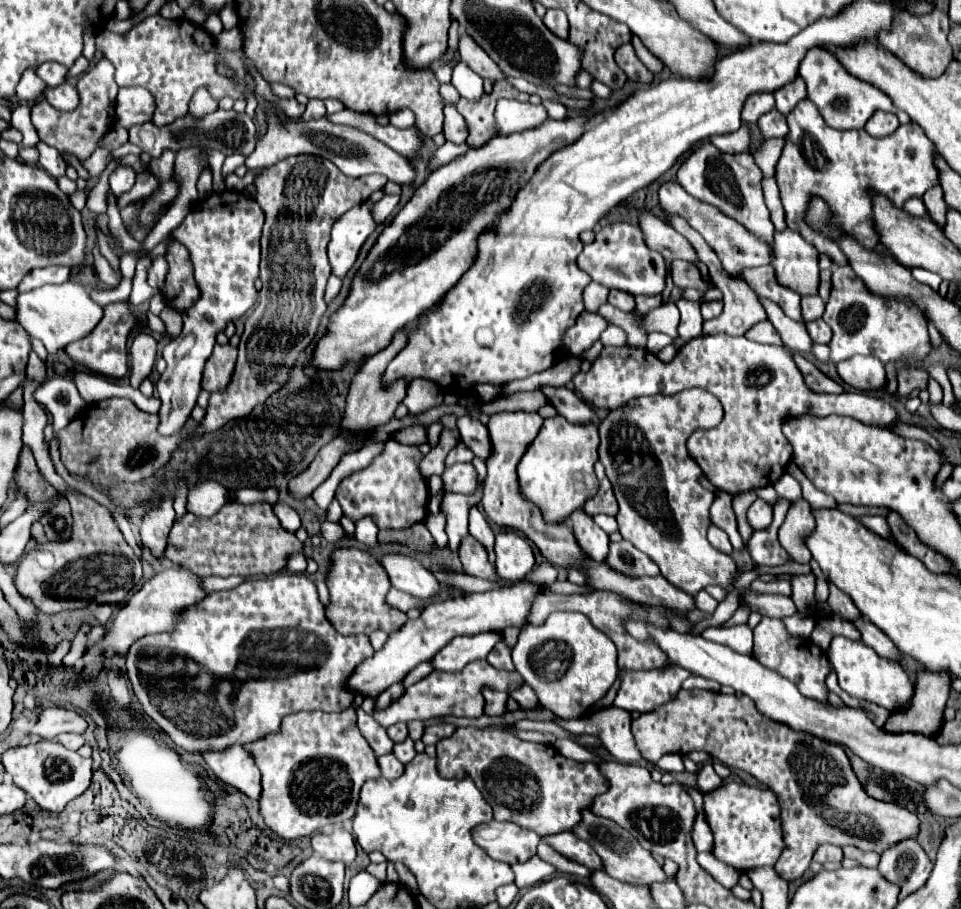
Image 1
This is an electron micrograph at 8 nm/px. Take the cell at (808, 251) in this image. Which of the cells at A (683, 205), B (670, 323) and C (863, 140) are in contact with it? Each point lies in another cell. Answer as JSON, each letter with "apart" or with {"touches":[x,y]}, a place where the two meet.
{"A":{"touches":[770,254]},"B":"apart","C":{"touches":[804,239]}}

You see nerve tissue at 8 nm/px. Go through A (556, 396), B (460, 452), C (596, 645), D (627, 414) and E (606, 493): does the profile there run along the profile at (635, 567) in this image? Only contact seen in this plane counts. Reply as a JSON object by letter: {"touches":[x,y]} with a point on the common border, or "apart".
{"A":"apart","B":"apart","C":"apart","D":{"touches":[644,553]},"E":"apart"}

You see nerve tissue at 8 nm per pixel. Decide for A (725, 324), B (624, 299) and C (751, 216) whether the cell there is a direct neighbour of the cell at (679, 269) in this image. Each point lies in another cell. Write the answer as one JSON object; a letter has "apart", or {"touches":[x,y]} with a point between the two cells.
{"A":{"touches":[703,277]},"B":"apart","C":"apart"}

